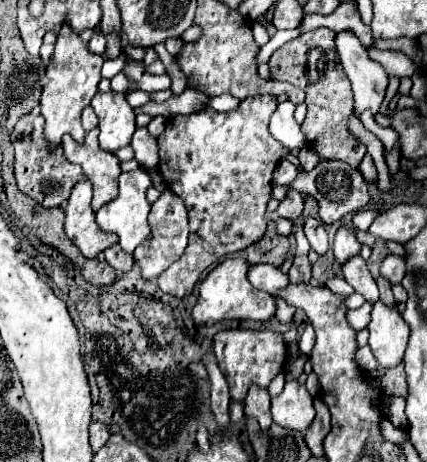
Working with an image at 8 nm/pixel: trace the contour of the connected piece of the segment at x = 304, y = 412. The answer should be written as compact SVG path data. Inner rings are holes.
M286 380L284 390L272 398L272 418L276 424L304 432L314 420L312 396L298 380Z

